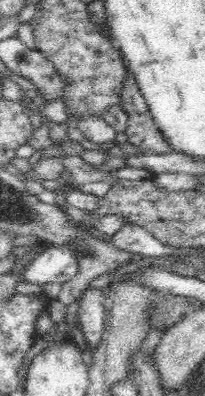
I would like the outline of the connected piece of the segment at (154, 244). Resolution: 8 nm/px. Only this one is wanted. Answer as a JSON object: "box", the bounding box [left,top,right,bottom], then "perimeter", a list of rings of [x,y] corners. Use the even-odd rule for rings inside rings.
{"box":[112,223,177,257],"perimeter":[[[125,223],[116,231],[113,235],[112,242],[122,251],[127,251],[131,254],[139,253],[142,256],[146,255],[146,257],[174,255],[177,250],[175,247],[165,246],[149,231],[133,223]]]}

